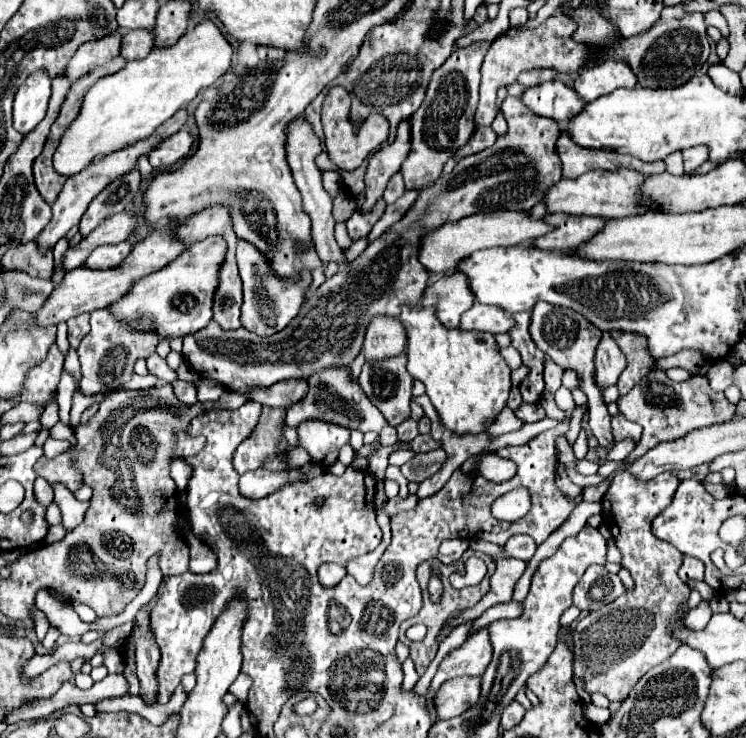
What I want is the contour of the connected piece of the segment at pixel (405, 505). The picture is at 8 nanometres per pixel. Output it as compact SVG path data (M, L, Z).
M409 495L407 499L393 497L393 499L385 501L385 505L383 505L383 513L385 513L387 517L393 517L393 515L397 515L397 513L401 513L401 511L411 511L411 509L415 509L417 501L419 501L417 495Z

